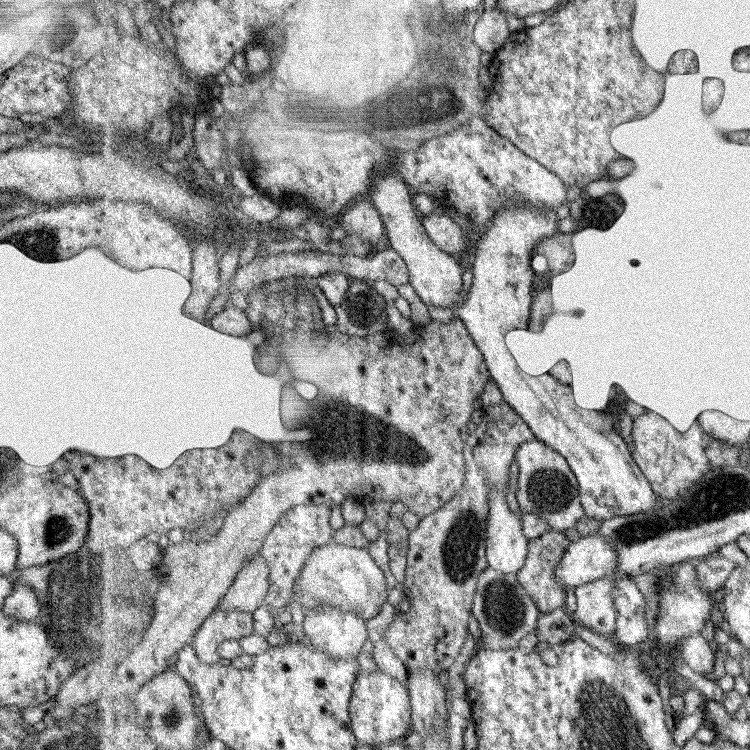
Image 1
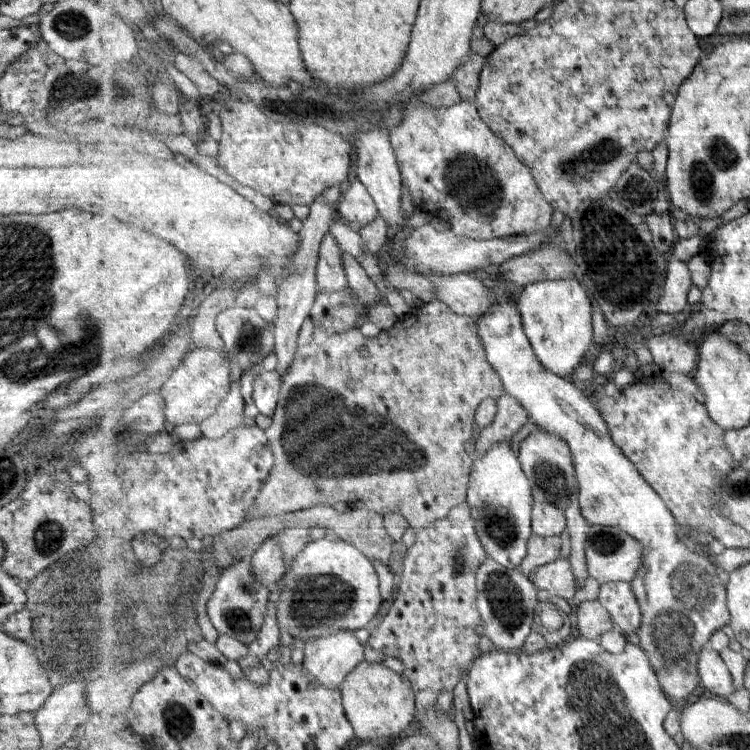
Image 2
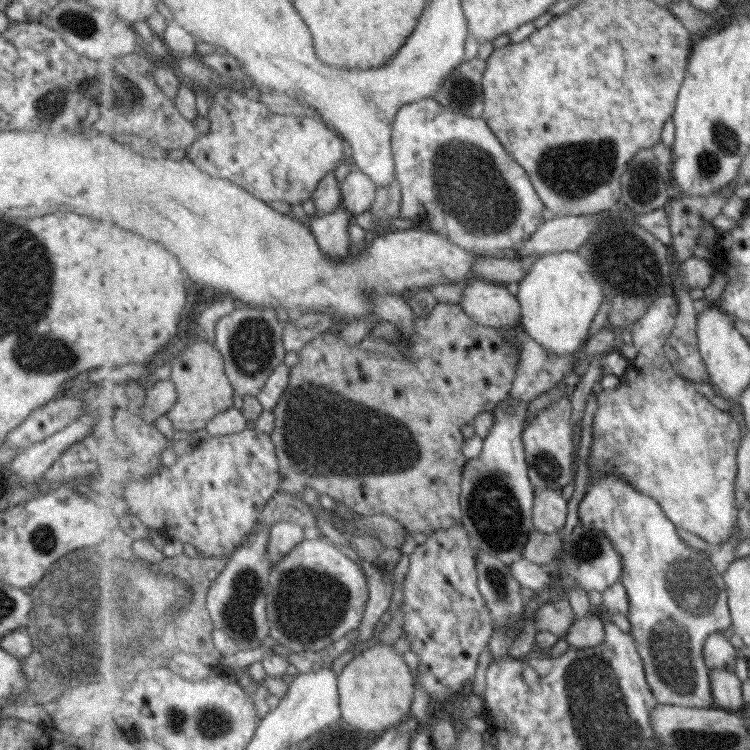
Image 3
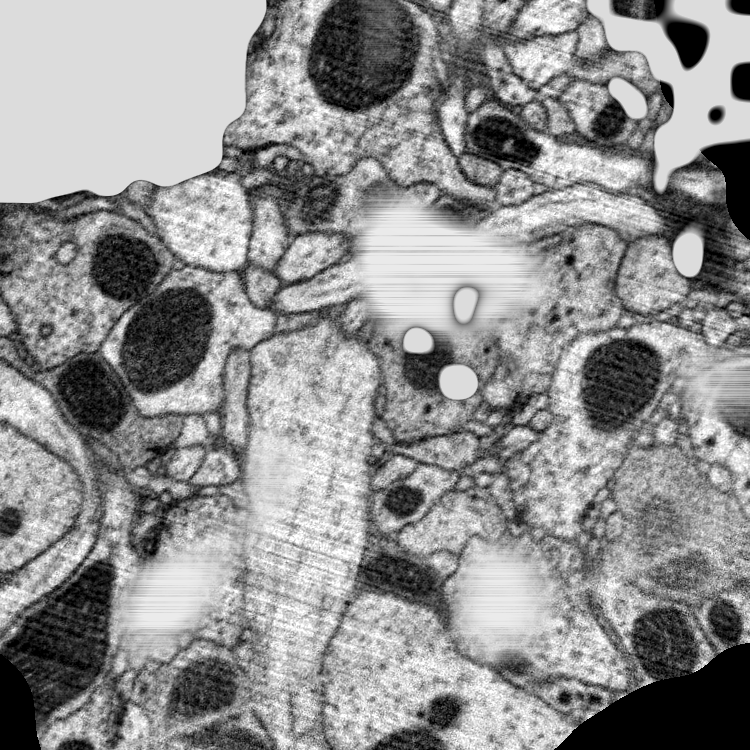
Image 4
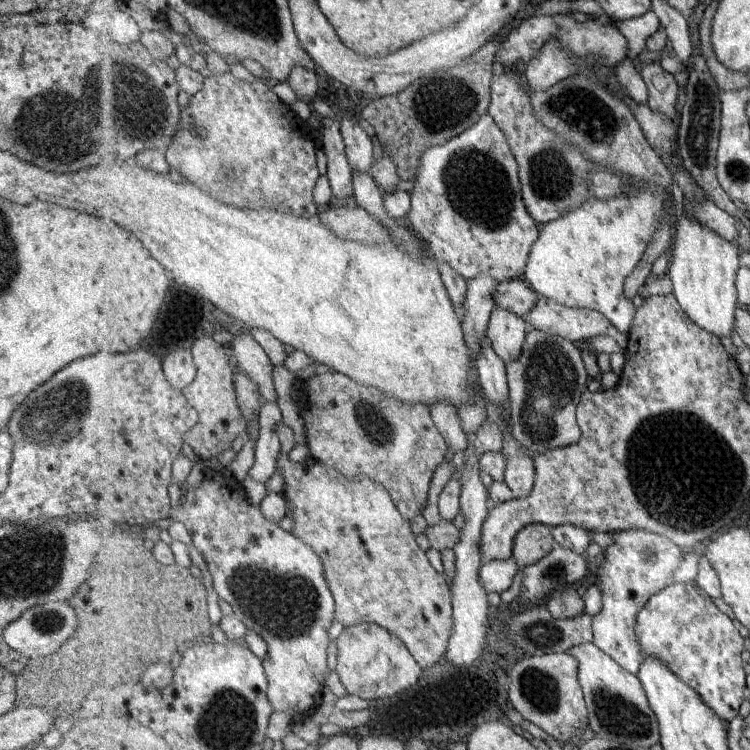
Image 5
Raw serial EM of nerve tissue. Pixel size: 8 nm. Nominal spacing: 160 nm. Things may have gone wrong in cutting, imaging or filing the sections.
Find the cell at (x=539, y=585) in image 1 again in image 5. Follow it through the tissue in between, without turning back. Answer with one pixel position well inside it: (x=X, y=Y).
(x=535, y=542)

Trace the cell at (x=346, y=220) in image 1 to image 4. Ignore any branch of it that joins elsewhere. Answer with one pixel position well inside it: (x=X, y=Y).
(x=181, y=462)

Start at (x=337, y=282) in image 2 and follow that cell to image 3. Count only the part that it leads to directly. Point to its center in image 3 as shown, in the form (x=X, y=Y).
(x=333, y=230)

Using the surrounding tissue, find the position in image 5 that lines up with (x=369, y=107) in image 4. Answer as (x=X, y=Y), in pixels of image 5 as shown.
(x=630, y=459)

